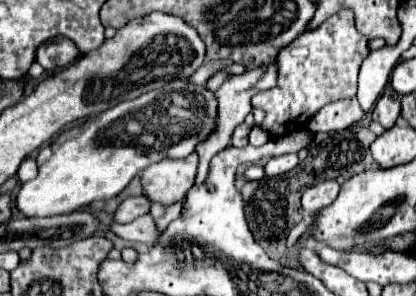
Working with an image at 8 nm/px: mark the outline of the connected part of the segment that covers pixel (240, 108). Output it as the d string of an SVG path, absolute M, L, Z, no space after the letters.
M273 61L271 65L265 65L265 67L249 69L249 71L243 73L243 75L233 75L231 79L227 79L227 81L217 89L217 97L219 97L217 133L213 133L213 139L209 139L209 141L205 141L205 143L201 143L201 145L197 147L197 153L199 153L199 171L197 171L197 181L195 181L197 185L199 185L199 181L203 181L203 179L207 177L211 157L213 157L217 151L221 151L221 149L225 149L225 147L229 145L233 129L235 129L239 123L243 123L245 115L253 109L253 107L251 107L251 97L253 97L255 93L259 93L259 91L265 91L265 89L275 87L275 83L277 83L277 61Z

